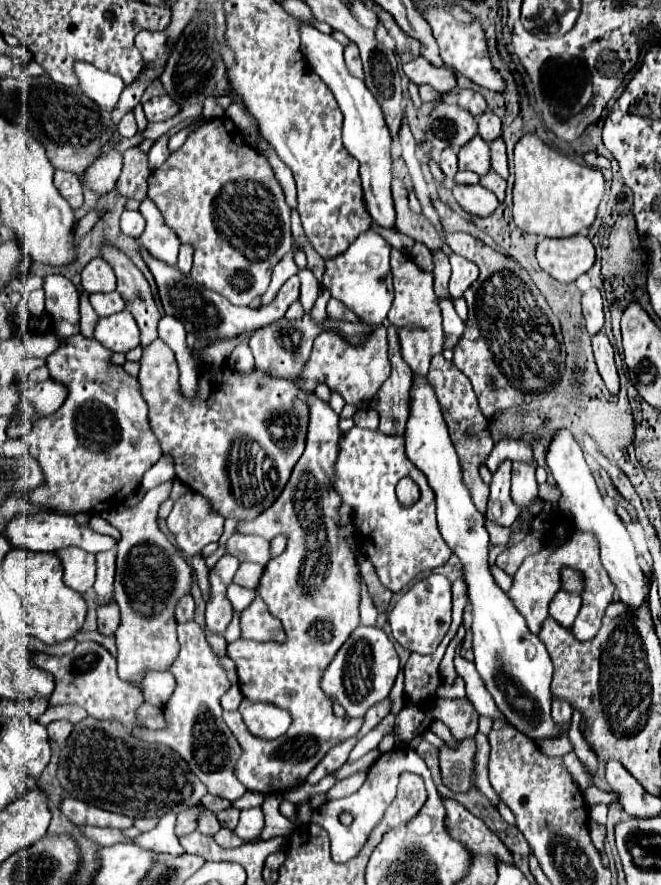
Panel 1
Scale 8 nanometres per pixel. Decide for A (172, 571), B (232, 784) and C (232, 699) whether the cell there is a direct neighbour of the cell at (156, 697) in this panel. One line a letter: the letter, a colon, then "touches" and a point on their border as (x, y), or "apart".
A: touches (149, 671)
B: touches (174, 688)
C: apart

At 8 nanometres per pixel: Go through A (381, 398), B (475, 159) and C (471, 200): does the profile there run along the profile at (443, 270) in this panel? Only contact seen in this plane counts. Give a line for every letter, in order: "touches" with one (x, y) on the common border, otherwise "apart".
A: apart
B: apart
C: apart

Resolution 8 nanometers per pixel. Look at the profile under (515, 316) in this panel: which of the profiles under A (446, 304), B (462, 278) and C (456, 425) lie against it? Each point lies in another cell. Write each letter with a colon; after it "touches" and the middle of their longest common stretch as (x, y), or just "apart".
A: touches (462, 334)
B: touches (470, 261)
C: touches (472, 389)

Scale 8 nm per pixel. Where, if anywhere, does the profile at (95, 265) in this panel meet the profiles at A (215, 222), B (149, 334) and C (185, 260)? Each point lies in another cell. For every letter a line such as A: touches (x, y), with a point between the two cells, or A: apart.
A: apart
B: touches (112, 270)
C: apart

